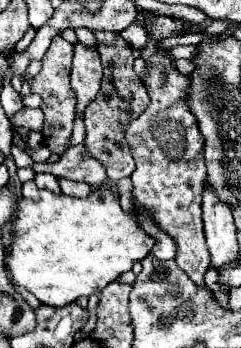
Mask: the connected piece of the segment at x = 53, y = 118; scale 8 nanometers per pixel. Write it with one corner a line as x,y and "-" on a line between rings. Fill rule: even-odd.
56,36
42,58
42,70
30,80
30,90
42,96
42,104
40,104
40,110
44,112
42,136
44,136
44,144
52,154
62,154
68,148
72,136
72,126
76,116
76,96
74,90
70,88
70,68
72,68
72,44
66,42
62,36

